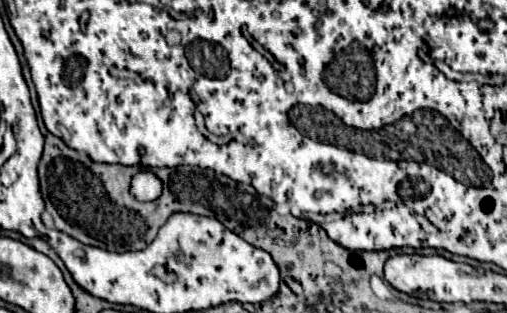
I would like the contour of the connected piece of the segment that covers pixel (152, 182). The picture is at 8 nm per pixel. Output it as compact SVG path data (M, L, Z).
M150 170L142 171L132 178L131 192L138 201L153 201L162 194L162 182Z

